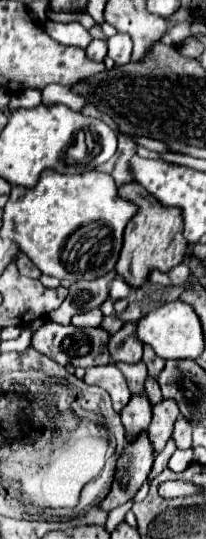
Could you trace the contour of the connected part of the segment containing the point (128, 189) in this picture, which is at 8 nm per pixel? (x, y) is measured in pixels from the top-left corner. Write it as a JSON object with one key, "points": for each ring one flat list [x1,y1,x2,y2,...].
{"points":[[134,182,118,188,118,194,120,198,138,206,138,212,124,230,124,246,116,262,116,274,136,290,148,282,152,270,170,272,174,266,182,264,182,252,186,252,188,244,182,240,182,220,178,220,178,212,166,212,166,208,158,208,158,204,154,204,154,200,150,200,150,196,146,196,146,192,142,192,142,188,138,188]]}

